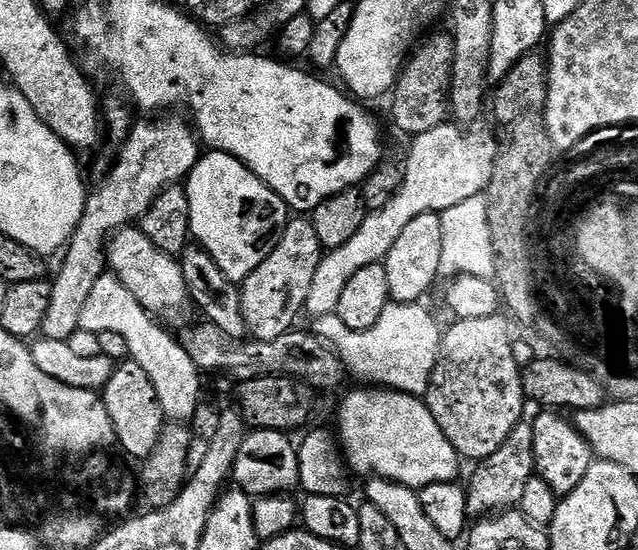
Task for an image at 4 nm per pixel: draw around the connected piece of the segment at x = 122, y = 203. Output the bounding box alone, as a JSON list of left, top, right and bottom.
[42,117,201,341]

